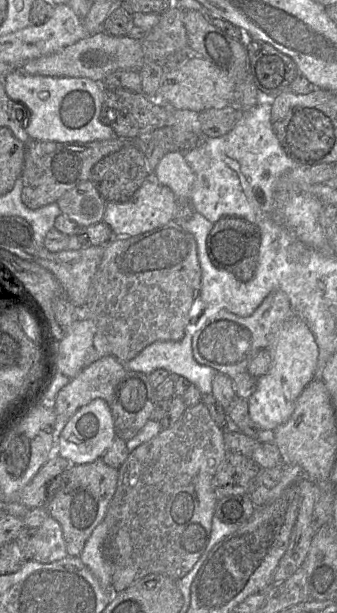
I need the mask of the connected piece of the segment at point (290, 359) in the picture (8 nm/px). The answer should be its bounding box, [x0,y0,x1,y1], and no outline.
[248,315,319,431]

